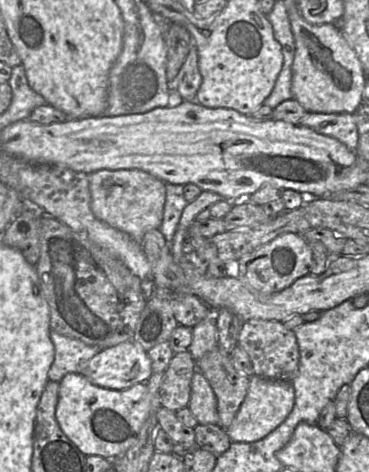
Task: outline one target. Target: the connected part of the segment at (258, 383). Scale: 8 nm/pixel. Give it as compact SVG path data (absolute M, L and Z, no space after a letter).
M252 376L248 392L232 423L226 429L231 442L255 442L263 439L285 421L294 406L292 382Z

